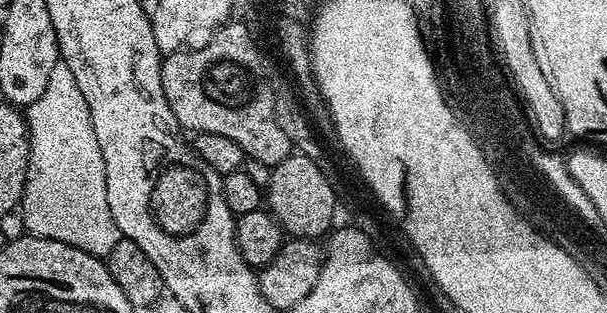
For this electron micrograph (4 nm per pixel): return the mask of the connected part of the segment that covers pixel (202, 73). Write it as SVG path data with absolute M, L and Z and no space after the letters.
M232 20L216 29L205 47L166 54L162 58L161 87L180 130L225 135L225 139L233 139L247 157L274 167L292 153L275 125L260 78L251 77L247 70L258 67L259 49L254 35L243 25L242 20Z

